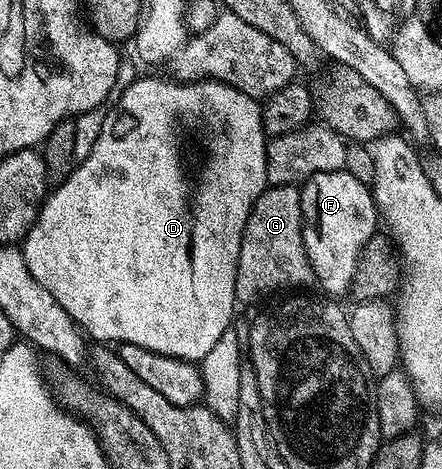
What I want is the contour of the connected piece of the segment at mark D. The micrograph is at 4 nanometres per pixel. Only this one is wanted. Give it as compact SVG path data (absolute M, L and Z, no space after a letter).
M136 78L124 91L119 91L120 99L117 100L116 107L105 116L88 155L85 158L83 155L77 161L72 175L45 197L36 223L22 240L22 249L26 268L30 268L30 276L34 276L34 280L38 280L38 284L42 284L42 288L46 288L46 292L50 292L50 296L54 296L54 300L66 308L66 312L89 339L96 338L92 340L100 344L138 344L142 348L150 348L150 352L198 364L206 352L218 344L222 332L233 325L232 313L238 309L236 273L240 245L248 223L248 214L254 208L258 196L262 196L268 186L266 152L269 139L264 132L261 103L246 92L225 82L178 82L165 78Z

